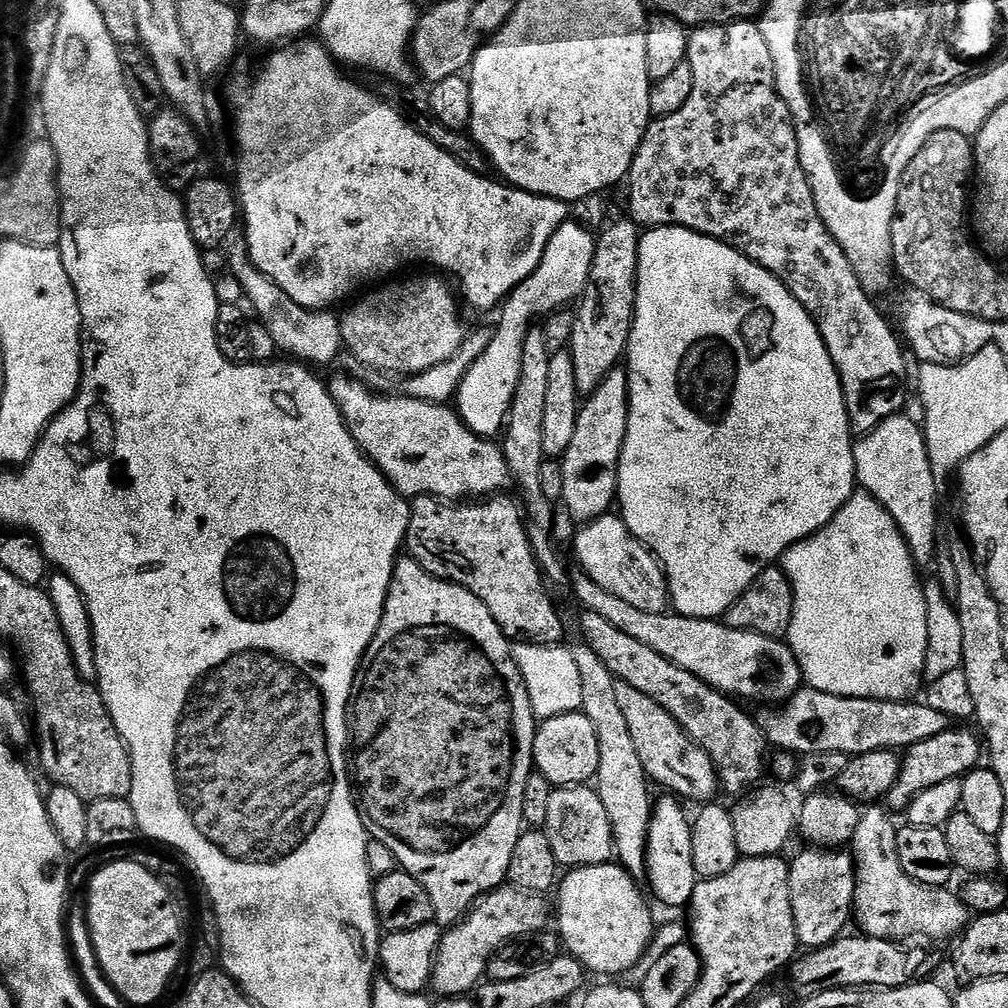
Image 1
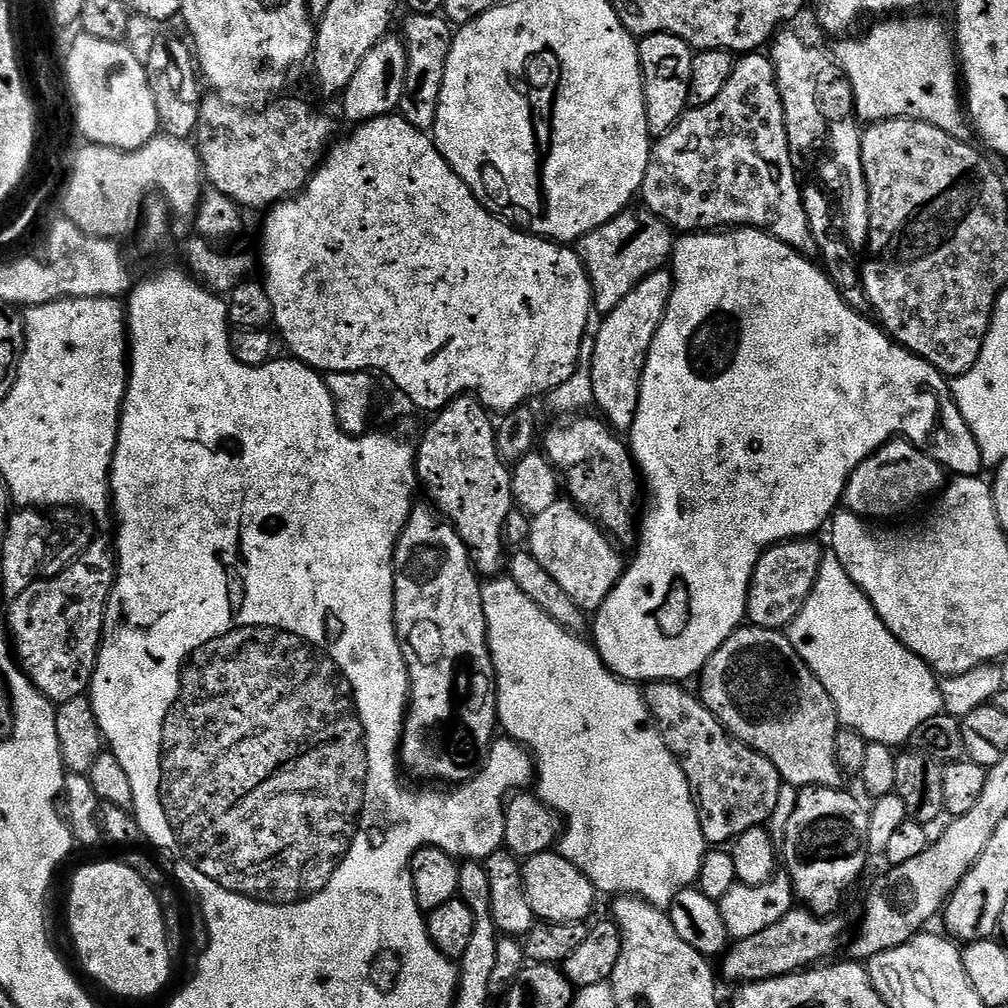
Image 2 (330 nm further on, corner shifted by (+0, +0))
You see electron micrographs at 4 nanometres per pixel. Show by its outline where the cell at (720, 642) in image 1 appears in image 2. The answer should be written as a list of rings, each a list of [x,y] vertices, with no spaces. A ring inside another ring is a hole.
[[[751,626],[737,628],[735,634],[730,638],[726,638],[726,642],[722,642],[722,646],[718,646],[716,653],[708,659],[698,683],[700,683],[698,695],[704,701],[704,705],[728,727],[728,733],[737,736],[746,746],[750,746],[755,752],[762,754],[770,762],[774,762],[774,766],[780,771],[781,781],[785,785],[793,784],[793,789],[796,790],[812,788],[815,784],[827,788],[845,787],[846,773],[836,760],[836,734],[838,731],[836,707],[830,698],[830,694],[826,694],[826,686],[822,686],[822,682],[818,682],[818,678],[810,670],[810,666],[806,666],[806,662],[802,662],[798,650],[794,650],[794,646],[788,641],[787,635],[783,631],[775,632],[769,628],[754,628]]]

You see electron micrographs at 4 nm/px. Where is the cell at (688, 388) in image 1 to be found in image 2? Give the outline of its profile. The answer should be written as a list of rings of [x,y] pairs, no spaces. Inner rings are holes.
[[[737,228],[735,230],[709,230],[706,232],[698,232],[695,234],[684,234],[675,241],[672,258],[670,261],[670,271],[672,274],[672,297],[668,303],[666,314],[662,318],[662,322],[658,326],[658,334],[654,334],[654,342],[648,351],[646,358],[646,366],[642,374],[642,382],[640,383],[640,397],[638,398],[638,414],[634,418],[634,426],[630,429],[630,451],[632,459],[635,460],[637,469],[642,477],[643,483],[646,485],[646,511],[643,513],[642,519],[638,524],[638,543],[635,545],[636,557],[625,567],[624,573],[620,576],[620,581],[614,586],[614,590],[610,590],[610,594],[606,598],[606,602],[602,602],[602,606],[597,608],[594,613],[594,619],[590,624],[590,636],[594,641],[594,647],[600,654],[600,661],[608,667],[621,680],[629,682],[651,682],[653,680],[674,680],[677,682],[688,682],[688,679],[699,677],[703,673],[706,662],[716,651],[718,646],[722,646],[722,642],[726,642],[726,638],[730,638],[736,632],[736,629],[745,623],[748,607],[746,606],[746,598],[748,597],[748,587],[750,586],[750,578],[754,574],[754,566],[758,566],[758,558],[762,558],[762,554],[767,548],[772,548],[776,544],[783,544],[786,540],[799,540],[801,538],[811,537],[816,534],[820,527],[827,525],[831,521],[834,513],[841,507],[844,499],[844,491],[848,485],[850,474],[854,474],[854,470],[862,463],[867,456],[873,456],[883,444],[887,444],[889,440],[903,438],[910,441],[915,448],[921,448],[926,455],[934,458],[934,462],[938,462],[946,469],[953,477],[957,476],[980,476],[985,467],[984,455],[978,450],[978,442],[974,442],[974,434],[970,430],[970,426],[966,426],[966,418],[962,418],[962,410],[958,410],[958,406],[952,397],[952,389],[949,381],[941,374],[934,366],[930,366],[922,358],[918,358],[908,349],[897,344],[879,323],[873,322],[867,315],[854,311],[838,294],[838,290],[832,281],[828,279],[828,273],[823,267],[812,265],[813,261],[809,257],[802,256],[795,252],[790,246],[786,246],[778,238],[774,238],[768,232],[759,232],[757,228]]]

